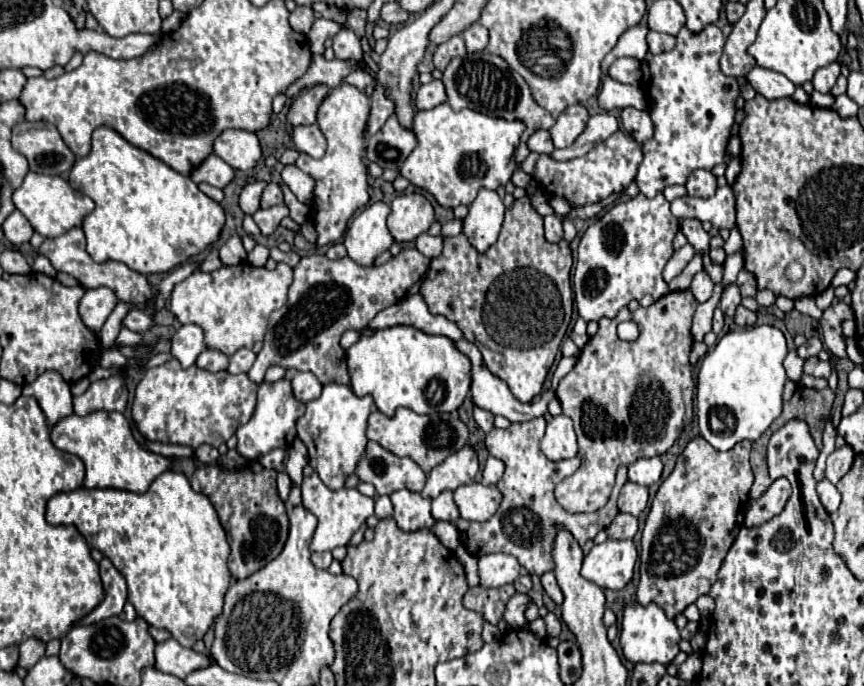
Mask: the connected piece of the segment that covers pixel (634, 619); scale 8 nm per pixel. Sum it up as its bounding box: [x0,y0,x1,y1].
[621,603,679,665]

